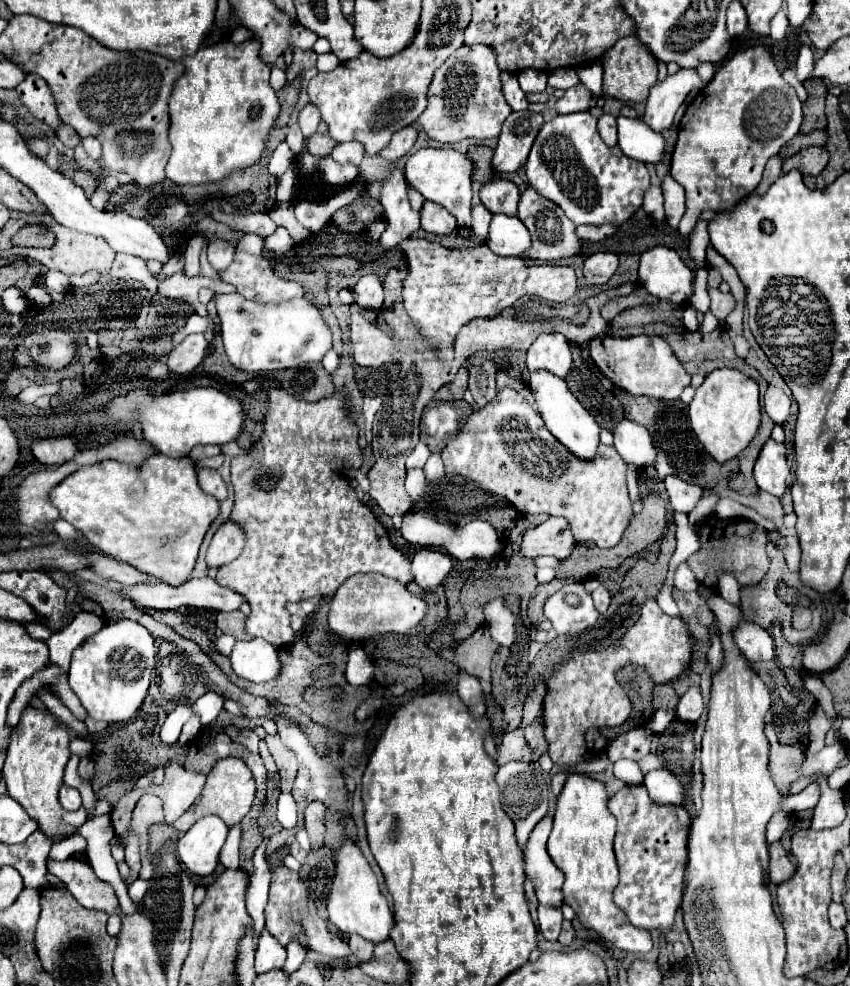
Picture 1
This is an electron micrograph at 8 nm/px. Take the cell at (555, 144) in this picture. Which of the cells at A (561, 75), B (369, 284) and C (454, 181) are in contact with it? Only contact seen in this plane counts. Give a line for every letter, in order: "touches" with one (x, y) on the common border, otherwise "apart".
A: apart
B: apart
C: apart

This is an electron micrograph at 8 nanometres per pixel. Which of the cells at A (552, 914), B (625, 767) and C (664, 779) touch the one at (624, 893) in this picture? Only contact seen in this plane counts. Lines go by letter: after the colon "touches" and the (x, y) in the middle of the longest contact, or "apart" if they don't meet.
A: apart
B: touches (633, 784)
C: touches (655, 801)

